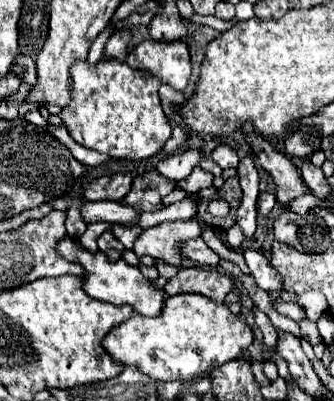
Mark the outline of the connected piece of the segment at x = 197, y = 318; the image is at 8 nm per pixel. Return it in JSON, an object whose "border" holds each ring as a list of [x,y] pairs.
{"border":[[[177,293],[173,297],[167,297],[163,303],[163,311],[157,317],[141,317],[139,313],[133,313],[127,321],[113,327],[101,341],[103,349],[109,353],[109,357],[121,365],[133,365],[143,375],[155,379],[155,381],[193,381],[201,373],[209,373],[211,369],[239,359],[241,351],[247,349],[253,343],[251,327],[235,313],[229,311],[227,305],[217,305],[215,301],[209,301],[201,295],[189,295],[189,293]]]}

